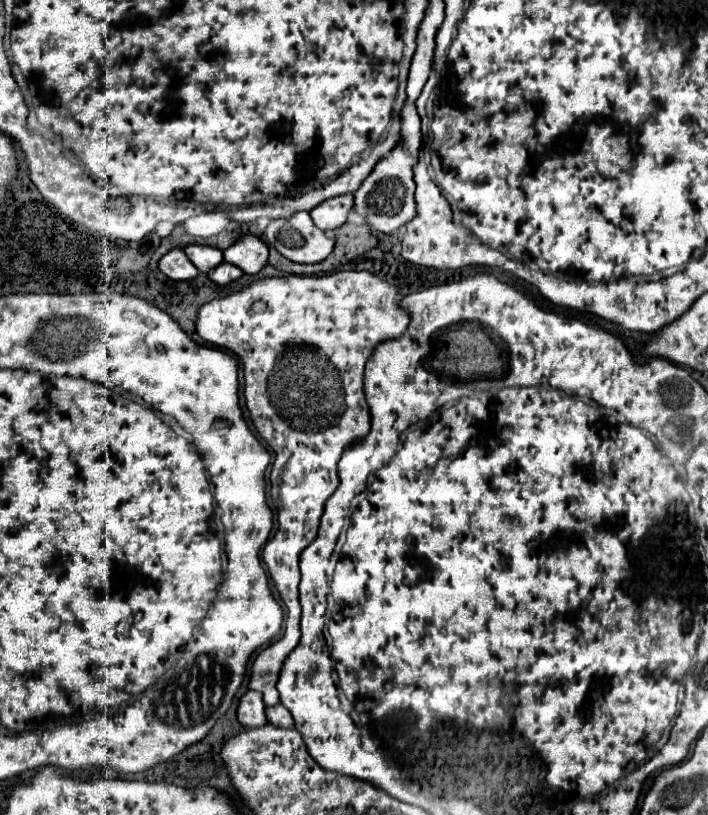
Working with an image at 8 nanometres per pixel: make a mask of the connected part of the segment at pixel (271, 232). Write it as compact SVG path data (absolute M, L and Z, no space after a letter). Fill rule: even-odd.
M294 212L290 218L278 218L272 220L268 224L268 228L262 234L262 240L270 246L274 246L284 258L292 260L292 262L300 262L300 264L314 264L314 262L322 262L334 248L334 240L330 236L326 236L326 232L322 232L320 228L314 226L312 218L308 212Z

